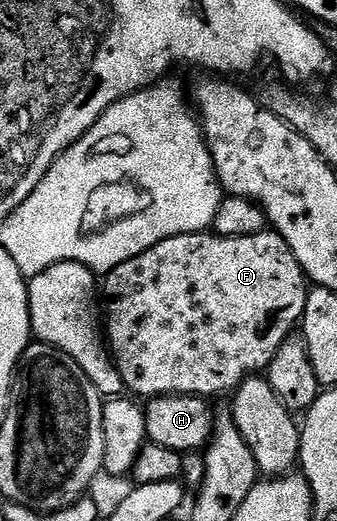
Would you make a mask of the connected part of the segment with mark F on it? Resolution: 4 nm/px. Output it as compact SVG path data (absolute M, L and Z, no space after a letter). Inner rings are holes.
M266 230L250 236L219 236L208 231L179 234L151 246L143 254L115 266L103 280L103 332L107 337L107 347L116 361L119 374L123 378L126 389L134 397L156 398L158 396L199 396L214 398L232 393L245 380L246 376L261 374L268 369L275 354L283 346L283 342L294 335L305 314L310 283L305 272L299 266L295 254L291 254L291 246L272 230Z

